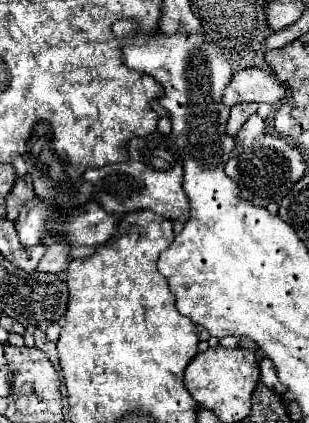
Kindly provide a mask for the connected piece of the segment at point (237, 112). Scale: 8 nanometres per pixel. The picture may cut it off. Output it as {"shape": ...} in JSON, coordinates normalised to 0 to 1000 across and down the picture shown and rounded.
{"shape":[[[764,246],[744,260],[744,284],[738,284],[731,317],[738,322],[764,322],[770,307],[783,303],[783,293],[803,284],[803,274],[828,270],[828,260],[835,260],[835,246]]]}

